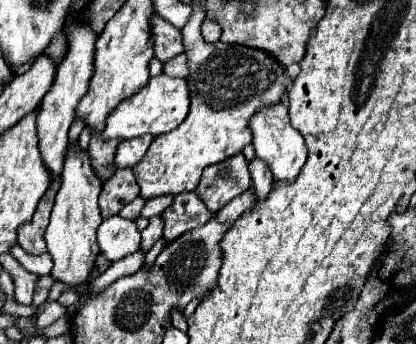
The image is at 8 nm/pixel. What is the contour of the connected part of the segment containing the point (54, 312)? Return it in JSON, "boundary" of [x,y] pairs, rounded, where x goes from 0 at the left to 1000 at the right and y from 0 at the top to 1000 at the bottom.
{"boundary":[[[137,875],[120,881],[96,916],[89,922],[89,945],[106,953],[139,930],[151,913],[161,910],[161,898]]]}

